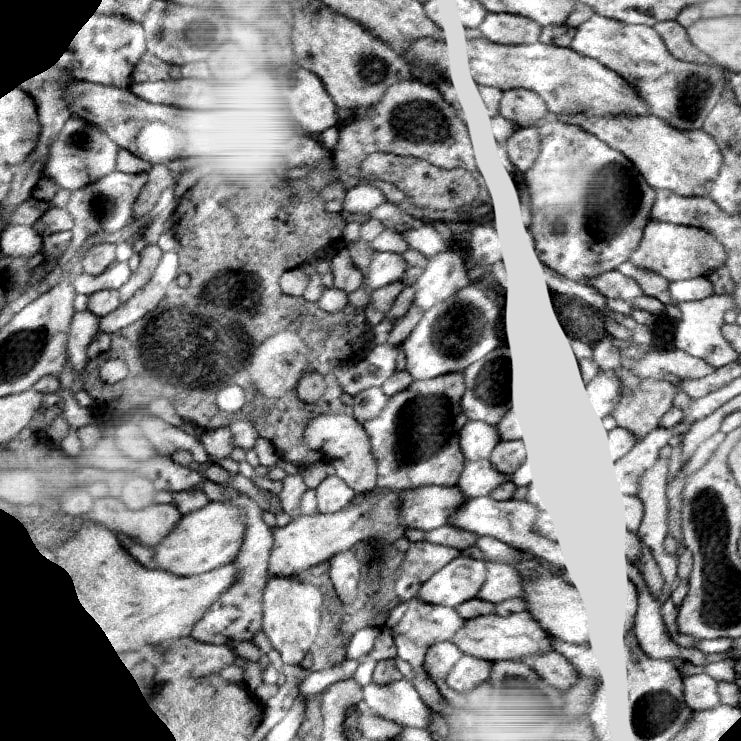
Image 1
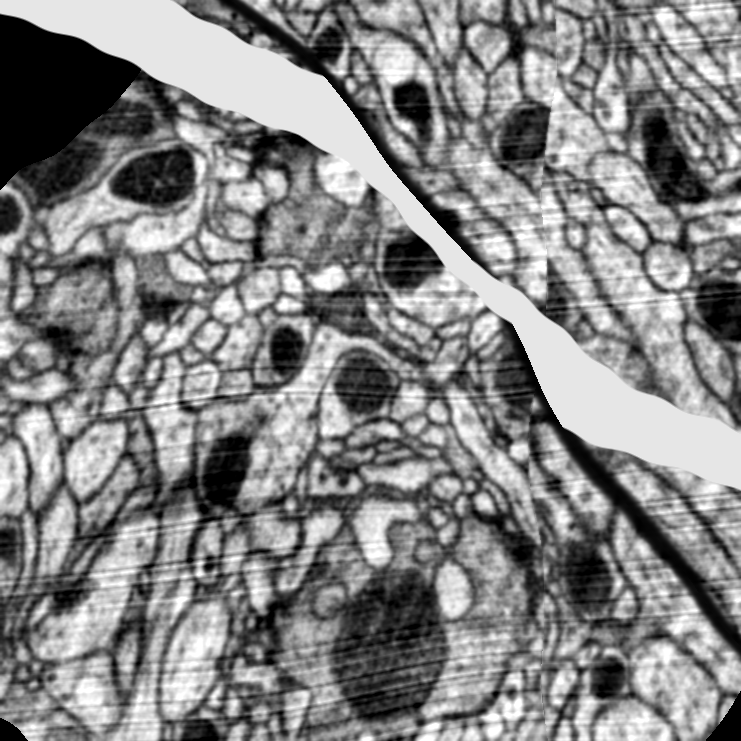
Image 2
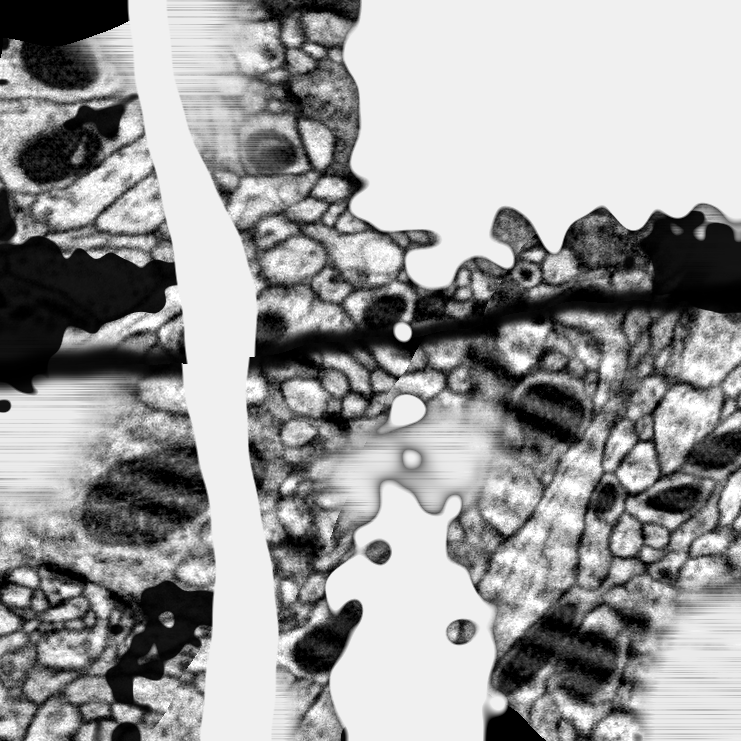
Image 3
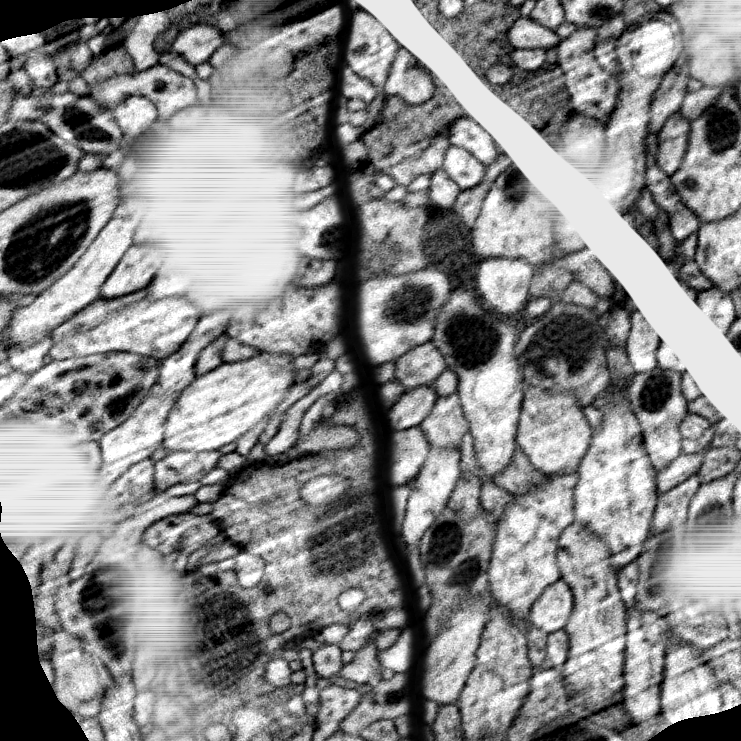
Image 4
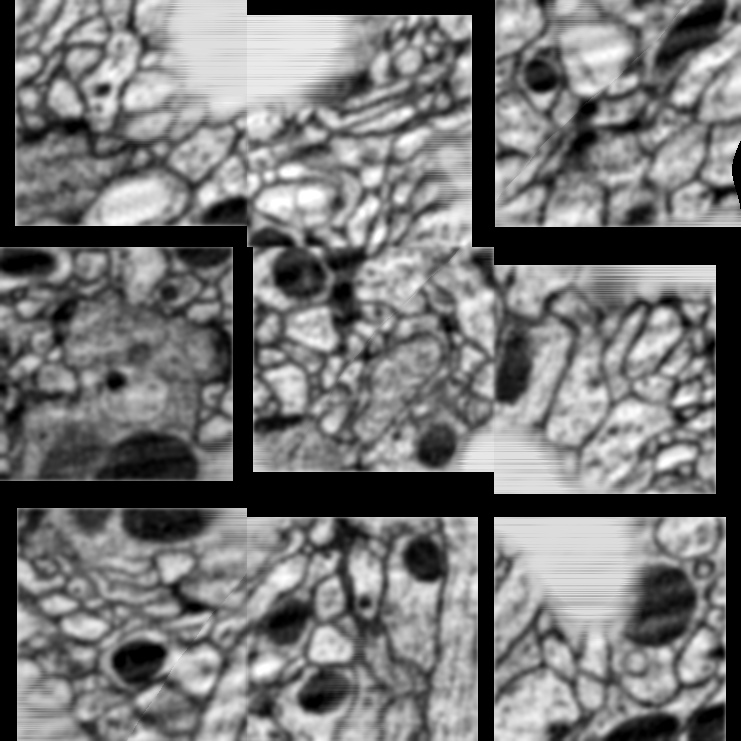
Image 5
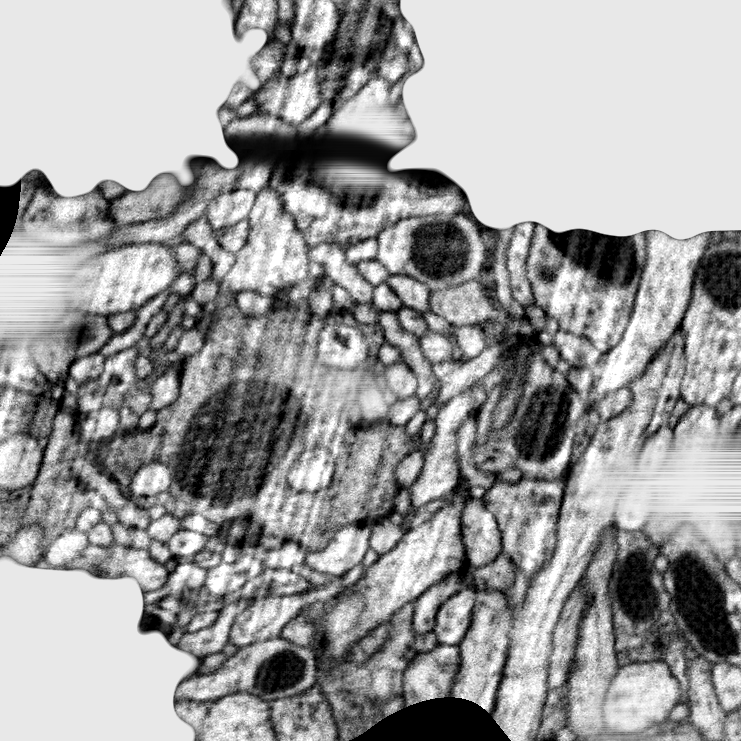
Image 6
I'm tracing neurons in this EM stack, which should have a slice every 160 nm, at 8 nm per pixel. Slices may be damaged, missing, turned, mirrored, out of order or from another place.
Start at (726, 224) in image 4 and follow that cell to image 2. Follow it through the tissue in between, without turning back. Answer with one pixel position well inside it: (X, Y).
(619, 174)

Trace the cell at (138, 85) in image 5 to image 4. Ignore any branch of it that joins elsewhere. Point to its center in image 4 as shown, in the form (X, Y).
(136, 271)

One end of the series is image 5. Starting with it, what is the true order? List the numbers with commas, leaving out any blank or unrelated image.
5, 1, 6, 2, 3, 4

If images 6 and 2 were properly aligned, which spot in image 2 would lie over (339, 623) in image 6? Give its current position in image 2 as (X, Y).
(600, 604)

